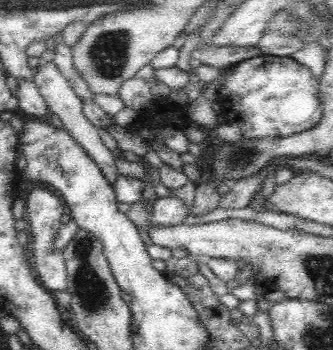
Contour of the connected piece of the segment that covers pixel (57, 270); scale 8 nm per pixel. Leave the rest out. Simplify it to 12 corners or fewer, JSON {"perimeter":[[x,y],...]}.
{"perimeter":[[46,188],[24,198],[30,258],[40,284],[67,290],[67,270],[52,239],[62,201]]}

